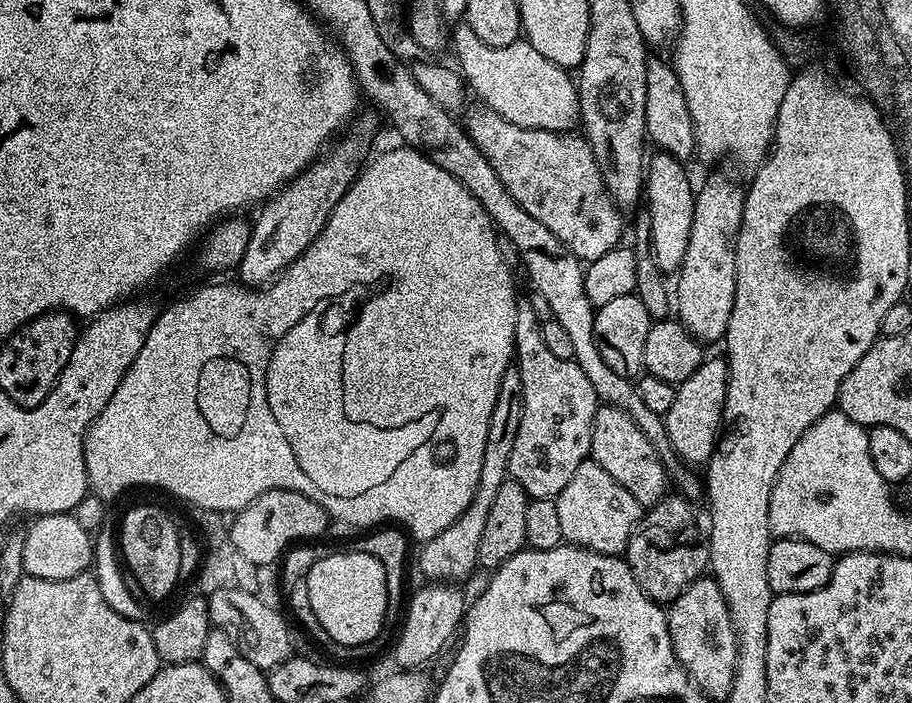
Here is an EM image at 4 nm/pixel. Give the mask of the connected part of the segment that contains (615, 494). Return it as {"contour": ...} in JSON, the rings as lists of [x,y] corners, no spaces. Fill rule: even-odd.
{"contour":[[[591,458],[584,460],[582,466],[574,470],[574,478],[566,482],[566,490],[562,490],[554,499],[564,540],[577,548],[589,548],[592,552],[611,556],[620,556],[627,549],[628,539],[642,515],[640,503]]]}

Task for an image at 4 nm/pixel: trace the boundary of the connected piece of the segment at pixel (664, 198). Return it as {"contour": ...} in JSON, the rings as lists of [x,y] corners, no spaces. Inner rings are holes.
{"contour":[[[657,151],[656,157],[646,164],[646,209],[650,214],[652,250],[657,265],[664,274],[675,273],[684,263],[686,246],[694,222],[694,202],[697,189],[692,188],[685,161],[674,158],[669,152]]]}

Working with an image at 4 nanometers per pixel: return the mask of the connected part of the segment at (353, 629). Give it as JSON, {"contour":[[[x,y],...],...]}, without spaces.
{"contour":[[[332,550],[328,557],[315,562],[310,568],[306,585],[314,615],[334,642],[354,647],[380,640],[380,631],[386,628],[384,619],[388,609],[388,587],[386,570],[378,558],[363,550]]]}

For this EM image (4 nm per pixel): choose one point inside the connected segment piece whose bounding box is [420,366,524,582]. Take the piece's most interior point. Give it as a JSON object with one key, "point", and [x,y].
{"point":[453,555]}

